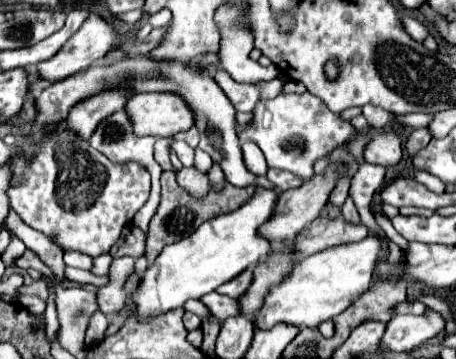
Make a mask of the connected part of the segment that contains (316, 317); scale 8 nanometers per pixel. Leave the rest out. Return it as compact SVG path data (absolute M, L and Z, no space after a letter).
M366 236L360 242L334 246L330 250L322 250L304 258L296 264L296 270L292 270L282 280L282 284L268 290L264 304L254 314L252 322L262 330L270 330L276 324L292 324L300 330L318 328L320 322L332 320L368 290L380 250L382 242L376 236Z

